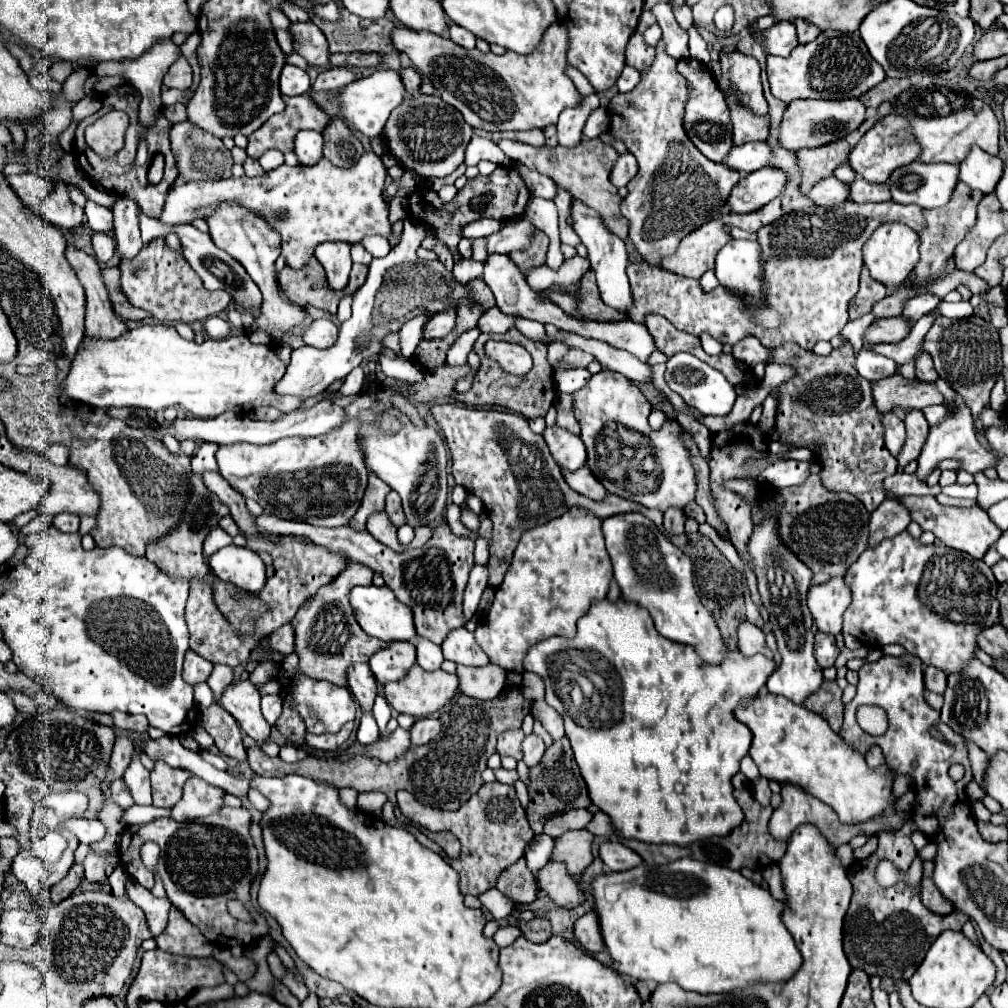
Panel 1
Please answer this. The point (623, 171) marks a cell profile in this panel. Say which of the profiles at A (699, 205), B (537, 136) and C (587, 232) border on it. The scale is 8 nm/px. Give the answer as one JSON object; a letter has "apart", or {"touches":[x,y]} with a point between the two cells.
{"A":{"touches":[637,165]},"B":"apart","C":"apart"}

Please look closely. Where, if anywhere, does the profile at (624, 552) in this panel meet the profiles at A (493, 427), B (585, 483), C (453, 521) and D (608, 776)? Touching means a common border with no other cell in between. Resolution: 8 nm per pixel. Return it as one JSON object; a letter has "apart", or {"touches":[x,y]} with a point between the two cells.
{"A":{"touches":[619,513]},"B":"apart","C":"apart","D":{"touches":[670,639]}}

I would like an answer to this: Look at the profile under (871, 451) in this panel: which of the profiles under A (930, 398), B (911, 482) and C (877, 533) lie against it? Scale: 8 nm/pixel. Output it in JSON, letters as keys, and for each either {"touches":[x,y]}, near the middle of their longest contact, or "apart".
{"A":{"touches":[873,400]},"B":{"touches":[884,479]},"C":{"touches":[878,505]}}

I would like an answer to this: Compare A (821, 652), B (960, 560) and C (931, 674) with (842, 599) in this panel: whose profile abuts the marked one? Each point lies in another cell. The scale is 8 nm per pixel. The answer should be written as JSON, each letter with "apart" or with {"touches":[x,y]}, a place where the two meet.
{"A":{"touches":[826,634]},"B":{"touches":[849,602]},"C":"apart"}

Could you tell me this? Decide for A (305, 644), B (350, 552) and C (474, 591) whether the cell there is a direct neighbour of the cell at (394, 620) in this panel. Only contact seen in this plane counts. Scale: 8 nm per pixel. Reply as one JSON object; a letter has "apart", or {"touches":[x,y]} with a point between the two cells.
{"A":{"touches":[356,619]},"B":{"touches":[405,605]},"C":"apart"}

